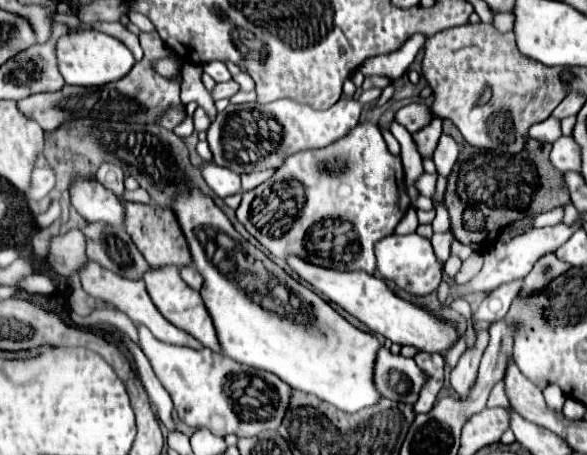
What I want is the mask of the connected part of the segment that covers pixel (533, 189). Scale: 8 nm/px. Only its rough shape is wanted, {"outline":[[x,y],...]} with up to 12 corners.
{"outline":[[461,145],[443,203],[477,251],[503,227],[569,201],[551,145],[509,155]]}

